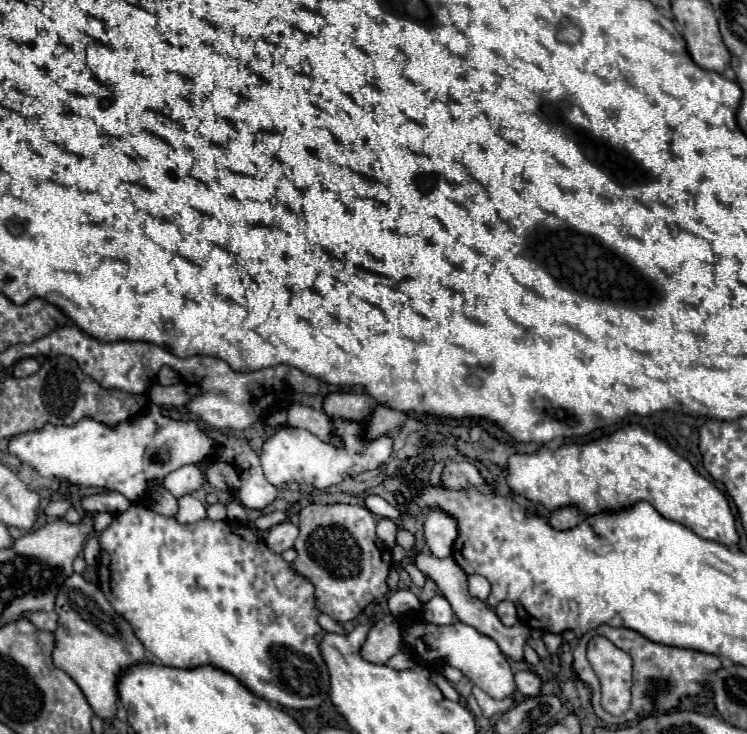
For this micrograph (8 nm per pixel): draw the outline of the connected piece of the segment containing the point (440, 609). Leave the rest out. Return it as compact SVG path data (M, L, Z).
M432 596L422 606L422 620L428 624L438 624L438 626L452 624L454 622L454 610L444 596Z

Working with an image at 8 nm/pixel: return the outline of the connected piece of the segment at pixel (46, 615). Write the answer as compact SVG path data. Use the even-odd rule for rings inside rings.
M34 612L34 614L26 614L26 620L30 620L40 630L54 632L54 628L58 628L58 614L56 612Z

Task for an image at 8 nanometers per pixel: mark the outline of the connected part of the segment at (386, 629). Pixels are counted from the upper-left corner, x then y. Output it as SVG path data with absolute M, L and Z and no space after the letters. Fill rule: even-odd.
M384 616L370 628L368 638L362 646L362 658L372 664L386 664L402 646L400 622L394 616Z

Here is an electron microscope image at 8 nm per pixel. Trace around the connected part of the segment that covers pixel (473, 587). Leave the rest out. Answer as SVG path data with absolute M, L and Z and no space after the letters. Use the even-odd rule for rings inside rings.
M468 576L470 594L478 600L486 600L490 594L490 582L484 576Z

